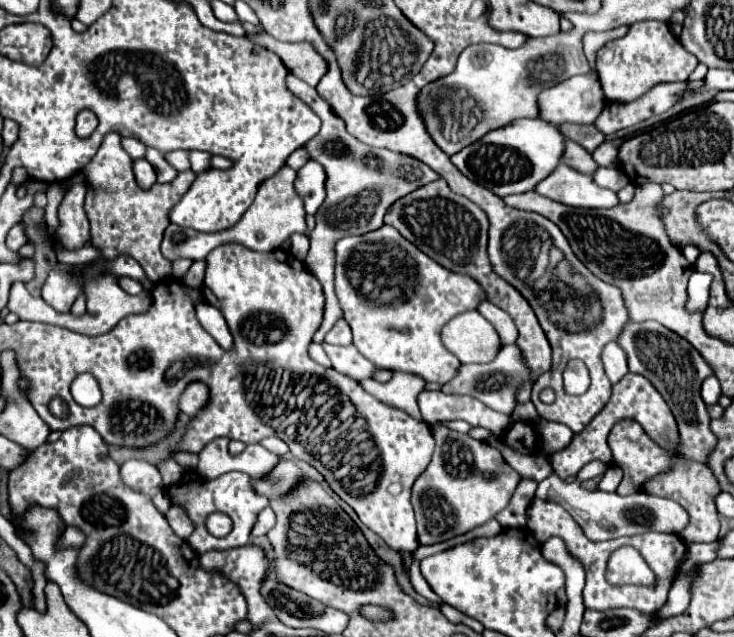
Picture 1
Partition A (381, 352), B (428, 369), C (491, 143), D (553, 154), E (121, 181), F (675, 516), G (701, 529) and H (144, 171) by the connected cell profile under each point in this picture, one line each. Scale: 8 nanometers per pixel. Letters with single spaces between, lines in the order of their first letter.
A B
C D
E
F
G
H

